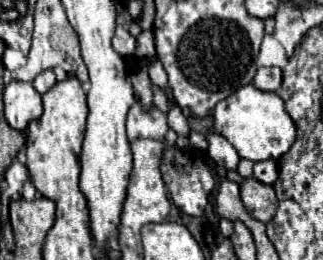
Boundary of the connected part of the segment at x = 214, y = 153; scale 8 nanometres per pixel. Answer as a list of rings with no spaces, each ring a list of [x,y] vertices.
[[[207,132],[205,134],[205,138],[207,138],[207,154],[209,154],[209,158],[217,164],[217,166],[221,166],[221,168],[225,168],[225,170],[237,170],[237,162],[239,162],[239,154],[237,154],[237,150],[229,144],[229,140],[227,138],[223,138],[221,134],[217,134],[217,132]]]

